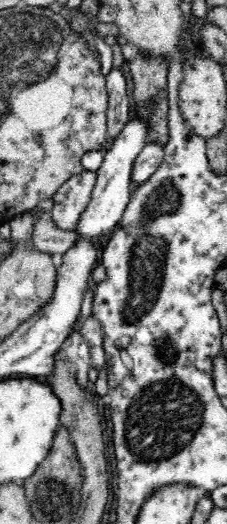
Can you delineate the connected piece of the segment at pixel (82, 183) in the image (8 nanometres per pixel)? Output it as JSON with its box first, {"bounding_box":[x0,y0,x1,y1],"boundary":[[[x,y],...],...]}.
{"bounding_box":[51,169,97,230],"boundary":[[[83,169],[72,176],[53,196],[51,217],[58,228],[72,230],[78,224],[80,214],[86,210],[96,188],[97,171]]]}

